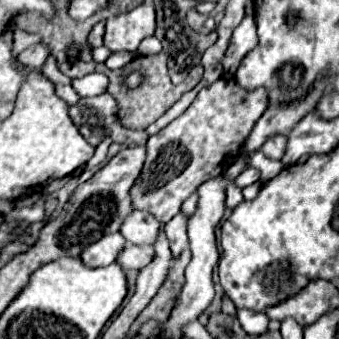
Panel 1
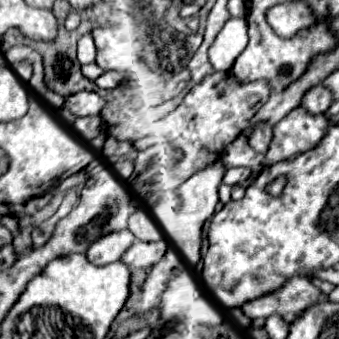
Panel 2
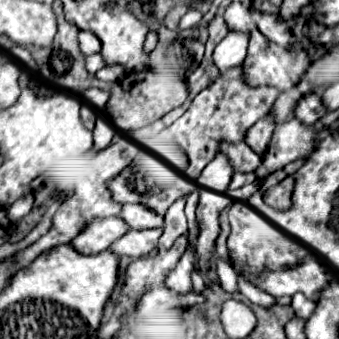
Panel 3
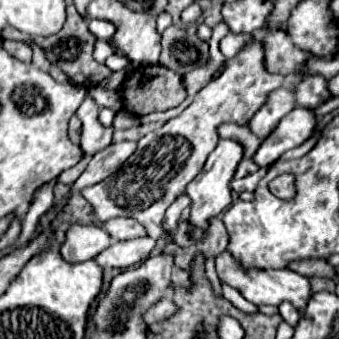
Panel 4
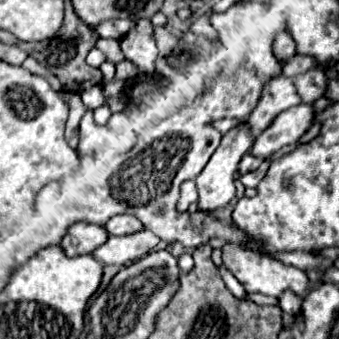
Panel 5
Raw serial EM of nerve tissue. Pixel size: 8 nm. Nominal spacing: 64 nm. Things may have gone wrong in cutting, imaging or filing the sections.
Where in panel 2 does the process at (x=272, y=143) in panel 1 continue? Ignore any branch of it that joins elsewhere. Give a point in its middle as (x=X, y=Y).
(x=260, y=139)

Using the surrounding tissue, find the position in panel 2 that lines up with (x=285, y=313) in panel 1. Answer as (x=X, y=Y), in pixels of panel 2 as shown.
(x=271, y=316)

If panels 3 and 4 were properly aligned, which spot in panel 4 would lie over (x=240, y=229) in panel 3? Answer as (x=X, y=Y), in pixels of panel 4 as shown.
(x=233, y=238)

